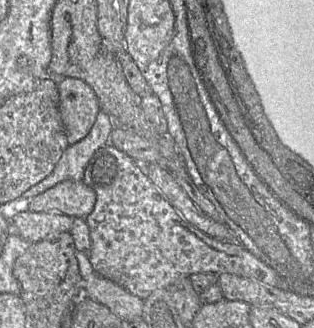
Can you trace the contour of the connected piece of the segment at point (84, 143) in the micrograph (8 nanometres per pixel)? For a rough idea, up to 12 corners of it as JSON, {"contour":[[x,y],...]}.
{"contour":[[101,111],[51,174],[24,192],[32,199],[63,181],[82,181],[89,160],[115,124]]}

